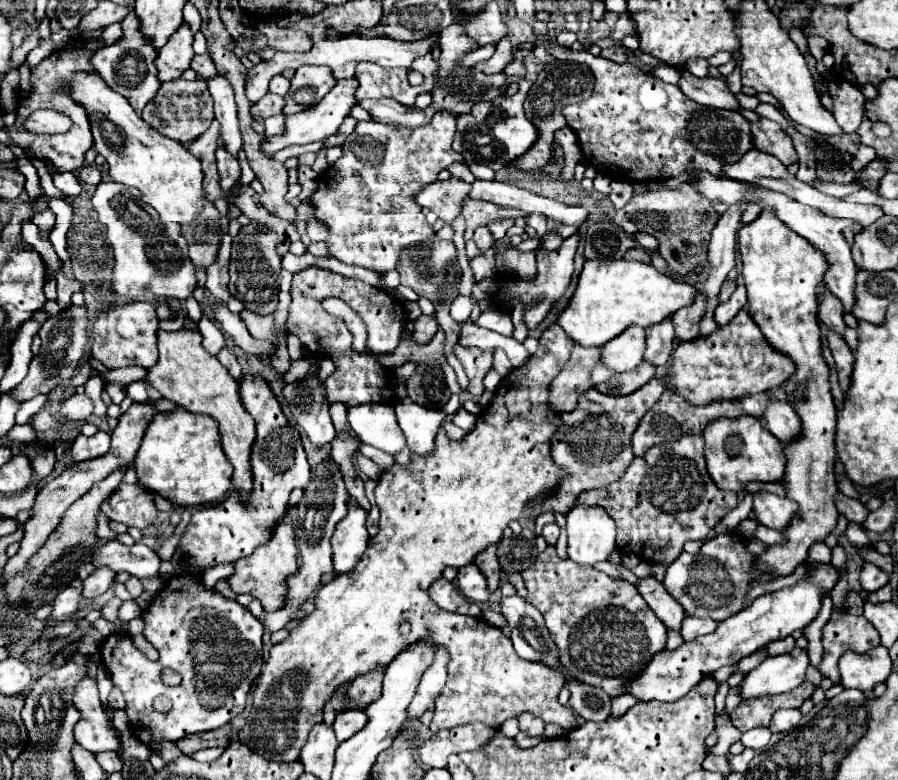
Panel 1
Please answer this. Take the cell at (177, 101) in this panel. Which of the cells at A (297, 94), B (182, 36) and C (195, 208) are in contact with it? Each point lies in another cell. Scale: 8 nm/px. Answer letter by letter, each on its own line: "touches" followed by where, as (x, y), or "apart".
A: apart
B: touches (171, 80)
C: touches (159, 131)

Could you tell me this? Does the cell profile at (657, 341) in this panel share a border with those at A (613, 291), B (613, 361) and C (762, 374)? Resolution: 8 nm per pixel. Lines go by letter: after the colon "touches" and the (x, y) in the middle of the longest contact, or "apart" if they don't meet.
A: touches (658, 322)
B: touches (645, 344)
C: touches (671, 354)

